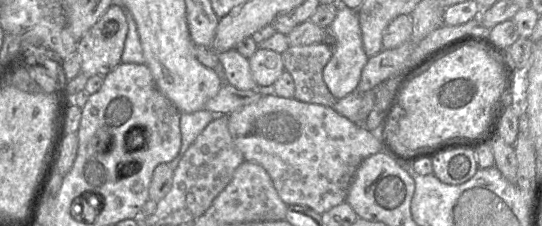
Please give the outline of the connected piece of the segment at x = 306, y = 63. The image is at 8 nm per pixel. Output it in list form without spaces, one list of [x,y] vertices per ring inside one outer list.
[[[329,42],[289,46],[281,56],[285,70],[294,80],[295,99],[333,107],[337,99],[323,80],[323,69],[332,57]]]

